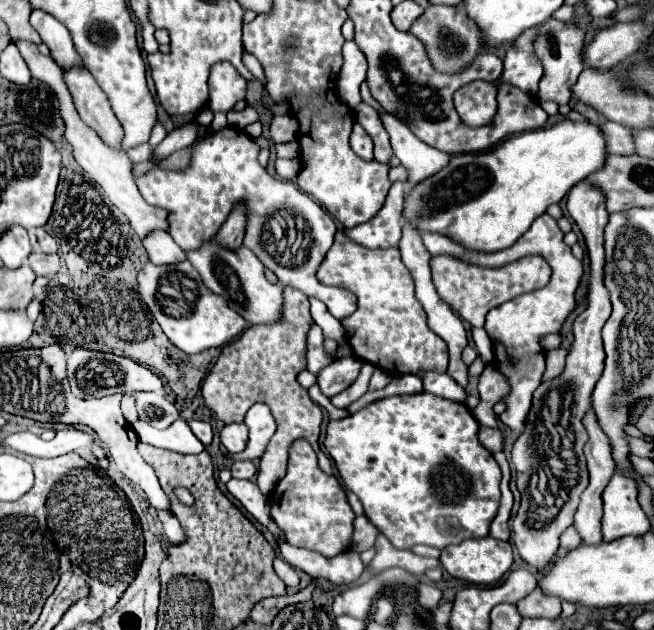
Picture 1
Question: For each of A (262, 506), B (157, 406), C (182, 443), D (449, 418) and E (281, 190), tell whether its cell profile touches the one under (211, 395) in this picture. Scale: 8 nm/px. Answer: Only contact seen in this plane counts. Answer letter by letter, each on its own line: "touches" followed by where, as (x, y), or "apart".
A: touches (260, 490)
B: apart
C: apart
D: touches (331, 460)
E: touches (297, 288)

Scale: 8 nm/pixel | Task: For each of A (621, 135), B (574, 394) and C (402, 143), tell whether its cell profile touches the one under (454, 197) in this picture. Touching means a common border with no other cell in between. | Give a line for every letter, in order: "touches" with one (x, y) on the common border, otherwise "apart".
A: touches (605, 139)
B: touches (575, 185)
C: touches (431, 175)

